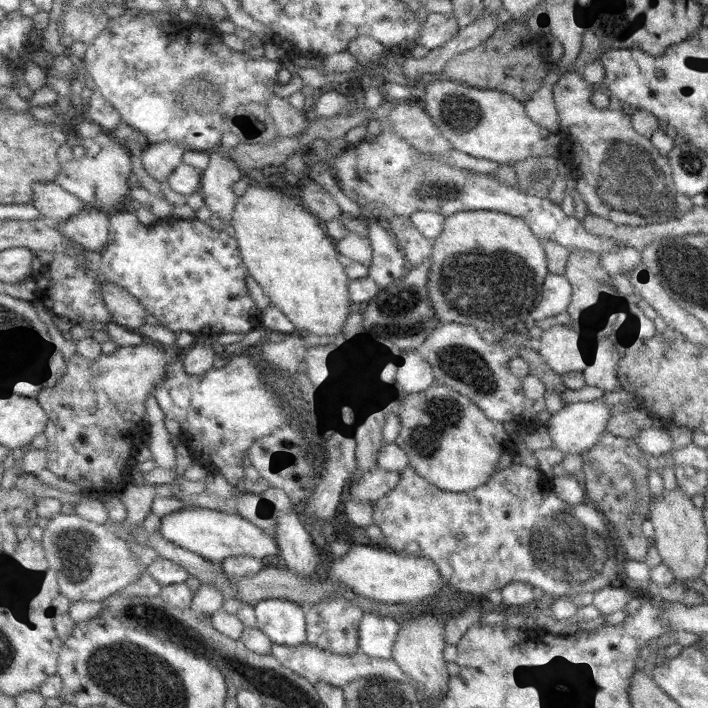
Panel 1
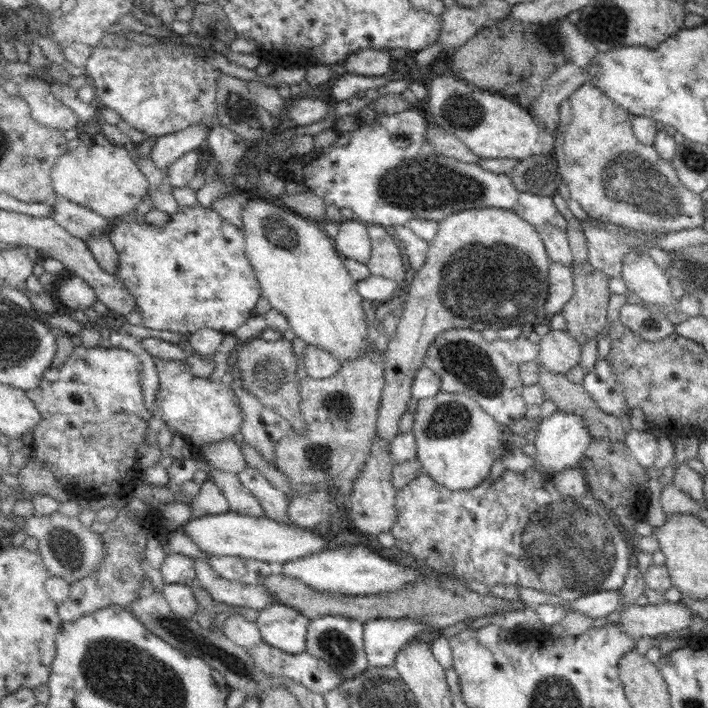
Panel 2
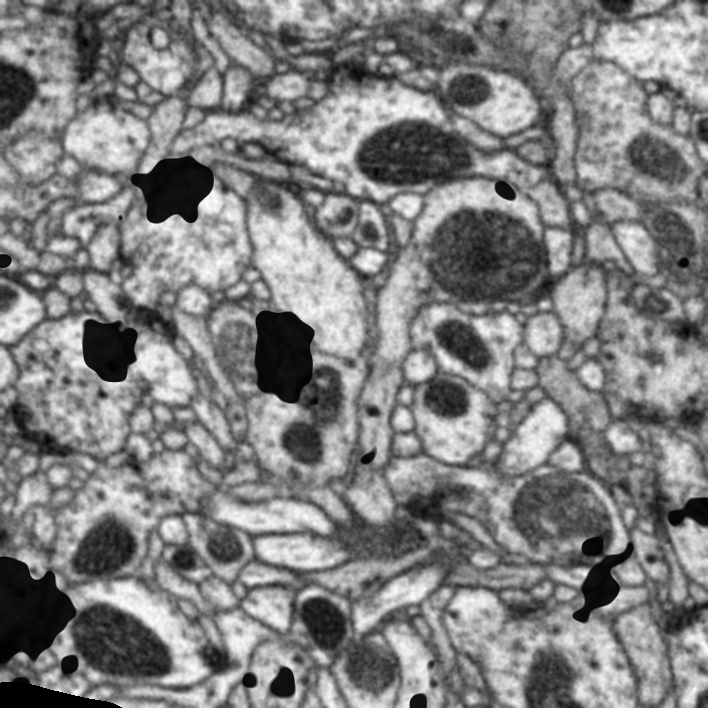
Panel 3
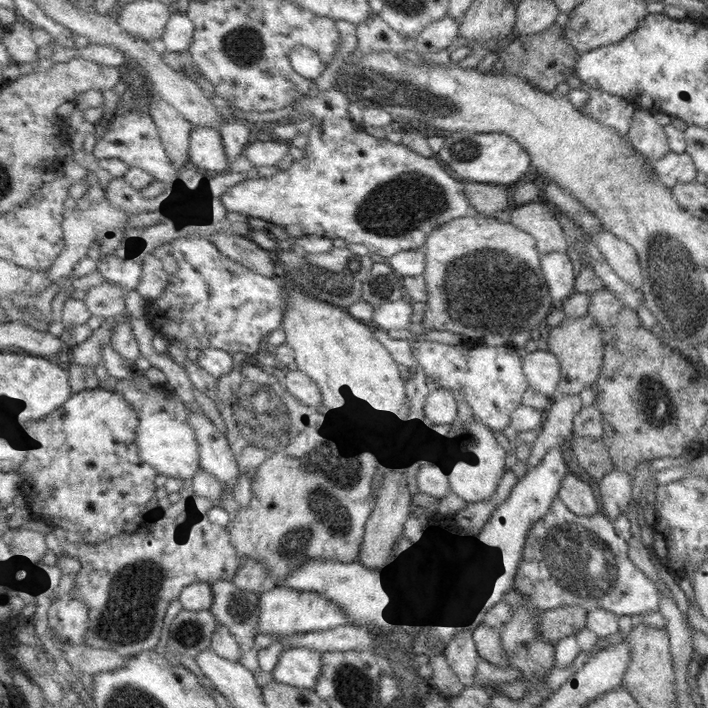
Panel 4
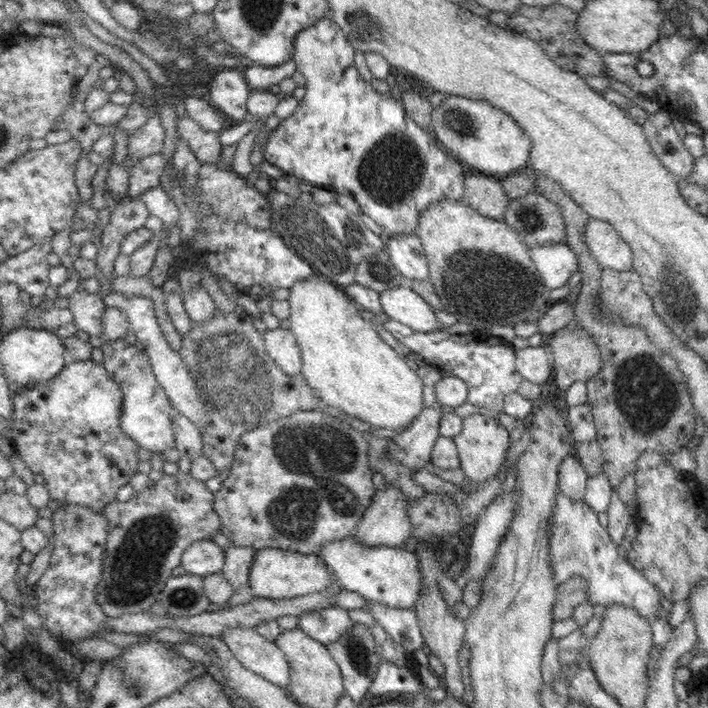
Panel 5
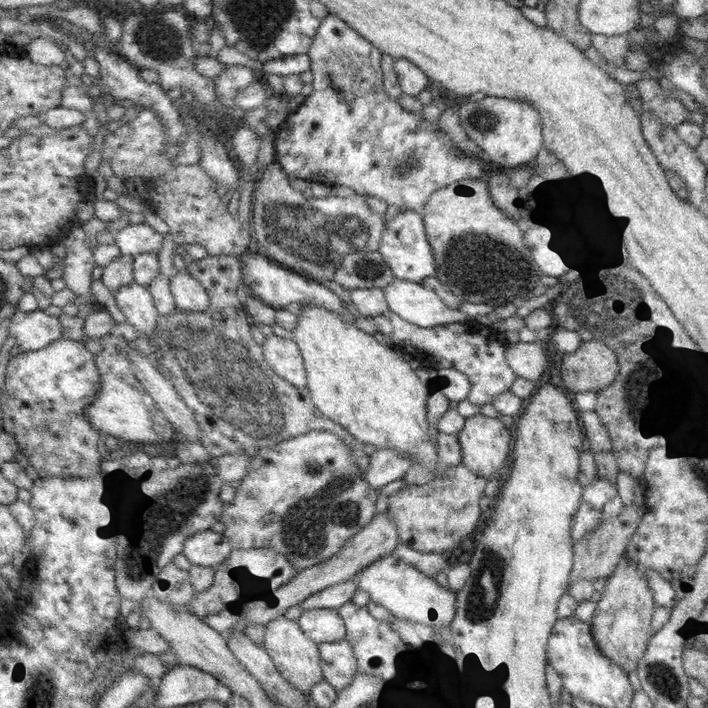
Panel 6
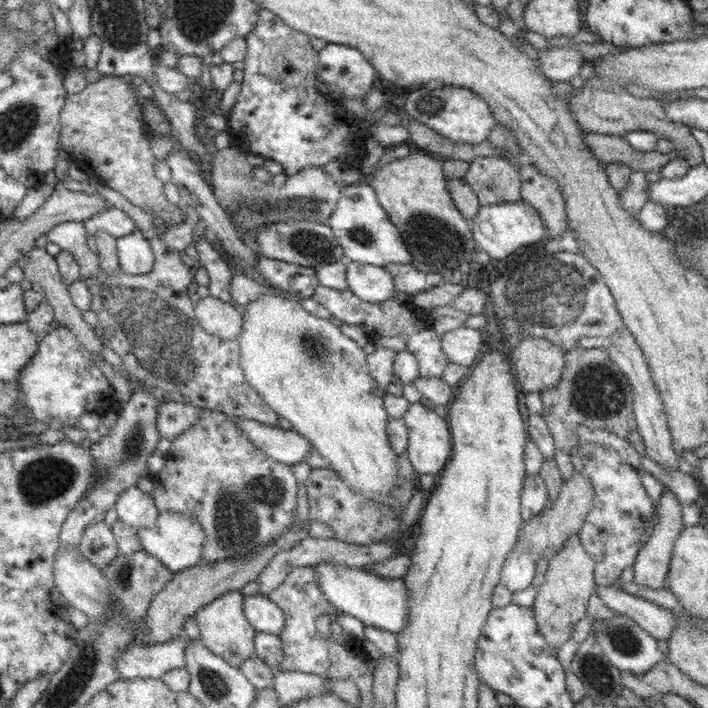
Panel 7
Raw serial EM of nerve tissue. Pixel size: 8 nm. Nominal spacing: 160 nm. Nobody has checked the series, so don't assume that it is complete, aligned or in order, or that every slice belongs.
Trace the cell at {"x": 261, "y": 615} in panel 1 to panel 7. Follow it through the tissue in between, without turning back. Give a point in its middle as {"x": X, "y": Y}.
{"x": 265, "y": 616}

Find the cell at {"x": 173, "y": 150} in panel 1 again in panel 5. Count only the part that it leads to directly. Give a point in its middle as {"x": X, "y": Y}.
{"x": 231, "y": 91}

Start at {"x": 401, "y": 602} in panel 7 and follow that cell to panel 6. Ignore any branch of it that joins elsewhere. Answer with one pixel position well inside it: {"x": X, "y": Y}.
{"x": 398, "y": 587}

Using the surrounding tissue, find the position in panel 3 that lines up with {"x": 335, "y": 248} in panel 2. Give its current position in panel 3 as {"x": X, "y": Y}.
{"x": 323, "y": 219}

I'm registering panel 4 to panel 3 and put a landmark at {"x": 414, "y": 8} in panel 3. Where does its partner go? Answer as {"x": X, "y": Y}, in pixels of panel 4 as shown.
{"x": 400, "y": 78}

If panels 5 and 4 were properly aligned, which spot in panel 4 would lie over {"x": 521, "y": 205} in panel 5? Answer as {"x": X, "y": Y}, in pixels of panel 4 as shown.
{"x": 523, "y": 209}

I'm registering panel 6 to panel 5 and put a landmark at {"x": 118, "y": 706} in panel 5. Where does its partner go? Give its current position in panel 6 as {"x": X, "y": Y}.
{"x": 122, "y": 697}

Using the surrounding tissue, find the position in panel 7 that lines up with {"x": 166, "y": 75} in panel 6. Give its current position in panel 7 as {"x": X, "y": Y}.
{"x": 123, "y": 51}

